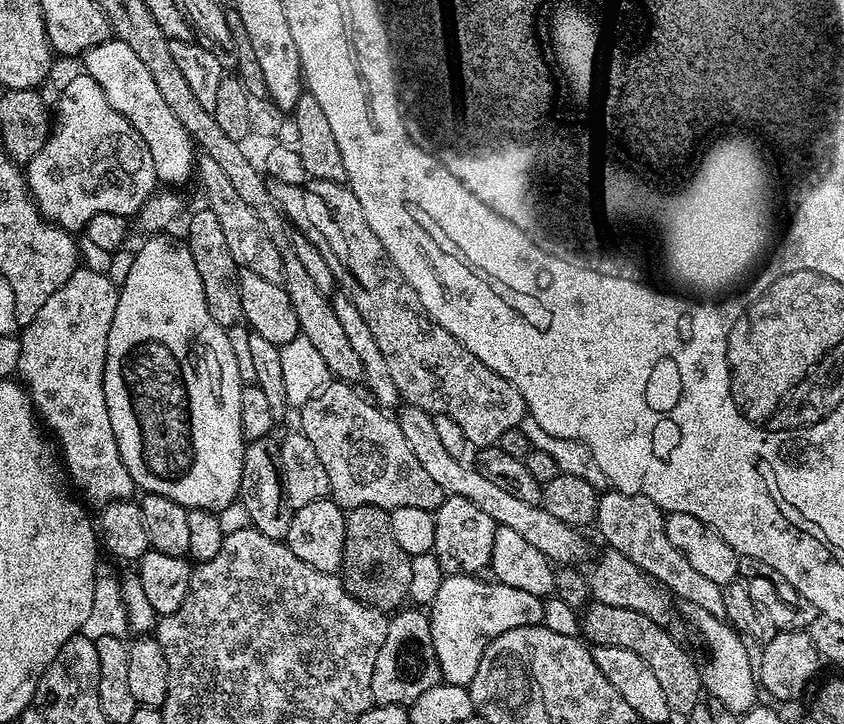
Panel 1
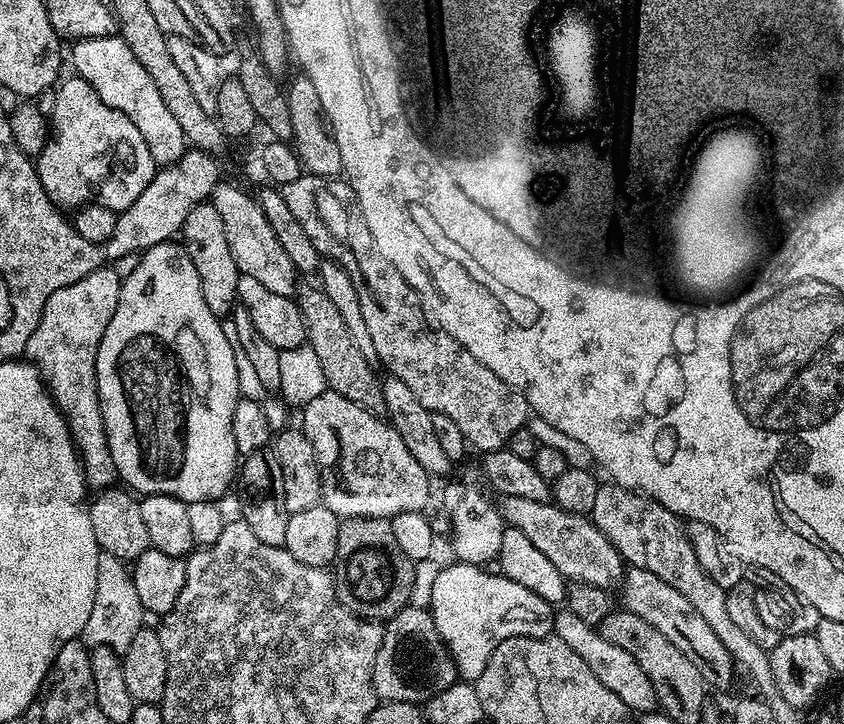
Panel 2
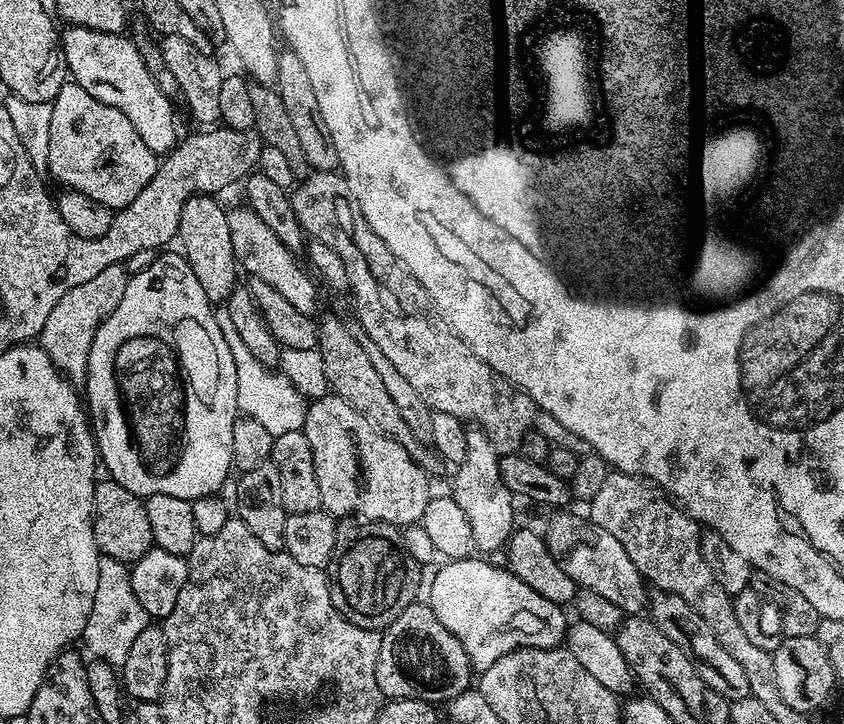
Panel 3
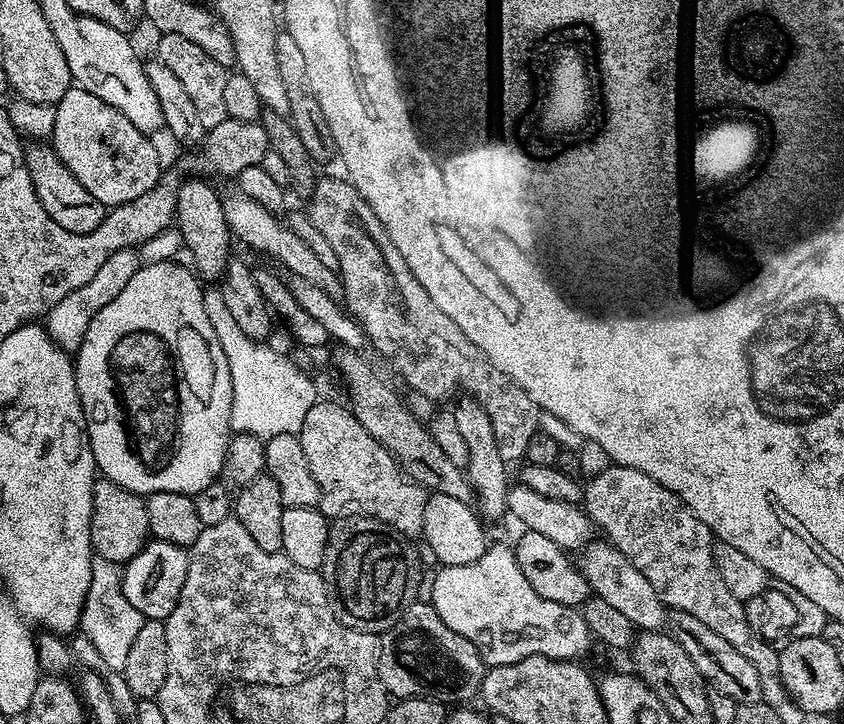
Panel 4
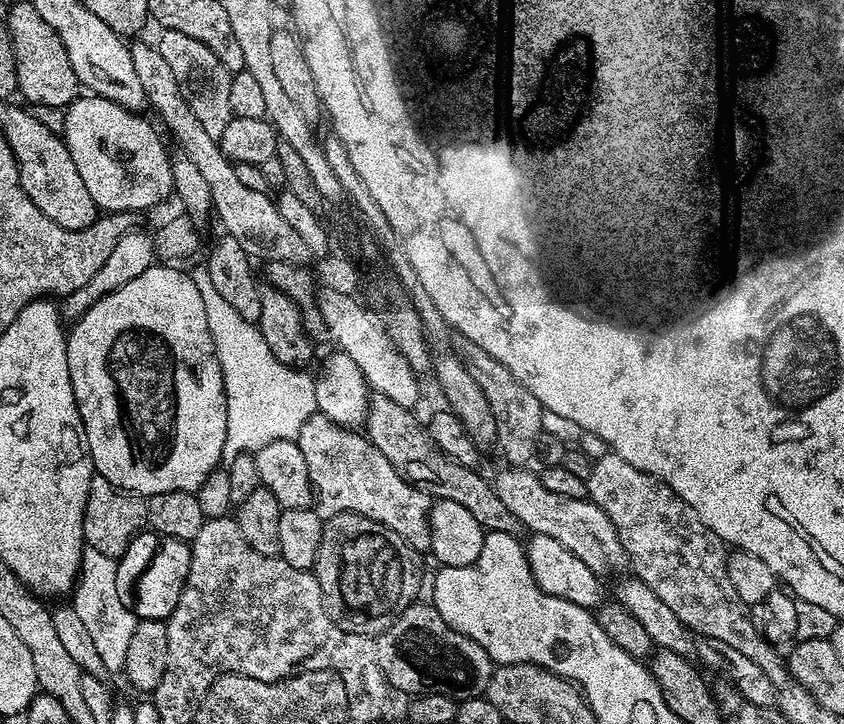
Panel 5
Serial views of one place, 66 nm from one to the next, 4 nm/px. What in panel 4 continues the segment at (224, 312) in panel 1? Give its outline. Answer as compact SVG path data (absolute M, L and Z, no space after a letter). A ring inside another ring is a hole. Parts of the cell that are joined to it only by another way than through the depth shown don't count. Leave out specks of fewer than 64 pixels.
M185 179L178 190L174 224L180 231L183 247L192 255L190 264L197 277L204 282L219 281L228 269L228 261L233 255L232 244L234 245L232 231L226 222L222 196L204 180Z

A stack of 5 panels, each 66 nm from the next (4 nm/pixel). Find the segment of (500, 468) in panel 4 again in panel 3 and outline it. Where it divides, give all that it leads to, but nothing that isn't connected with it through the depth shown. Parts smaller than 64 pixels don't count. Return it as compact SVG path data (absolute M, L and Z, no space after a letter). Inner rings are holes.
M468 426L465 427L465 432L466 458L462 458L462 462L455 465L456 477L452 480L450 495L470 524L475 551L480 554L496 552L499 548L501 551L514 531L514 523L512 524L514 497L512 491L506 486L506 482L502 482L501 456L496 453L484 431L478 426Z

